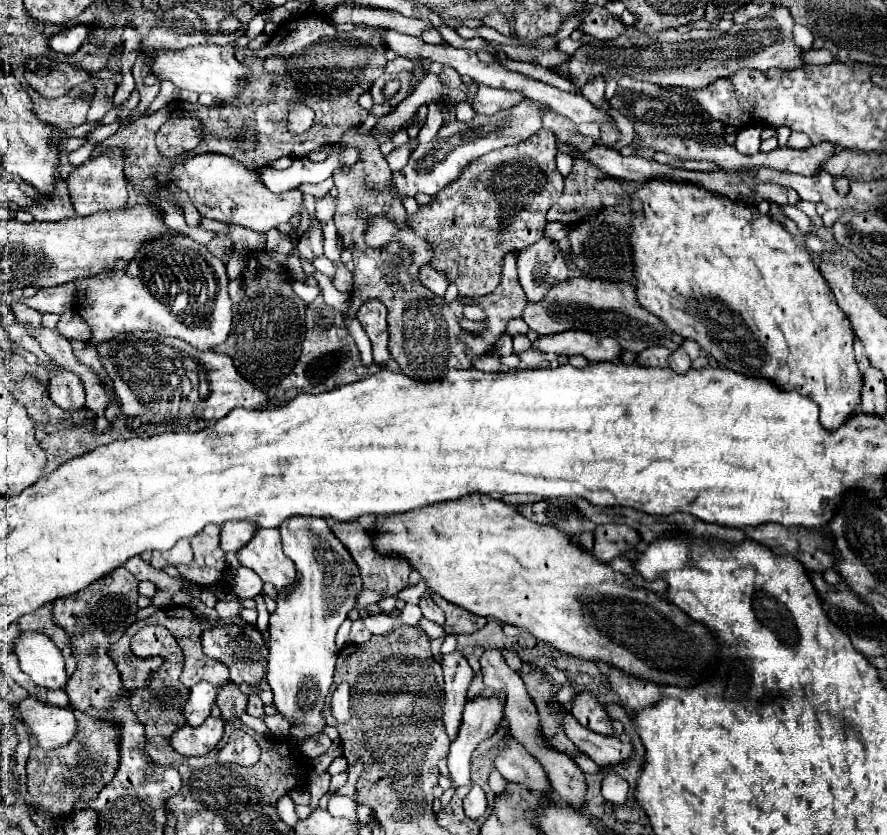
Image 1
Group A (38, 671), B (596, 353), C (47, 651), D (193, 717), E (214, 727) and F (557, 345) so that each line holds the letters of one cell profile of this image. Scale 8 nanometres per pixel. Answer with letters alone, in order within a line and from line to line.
A C
B F
D
E

